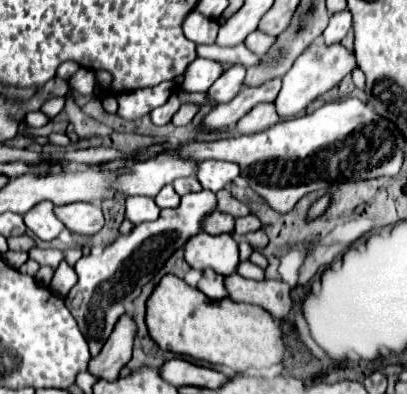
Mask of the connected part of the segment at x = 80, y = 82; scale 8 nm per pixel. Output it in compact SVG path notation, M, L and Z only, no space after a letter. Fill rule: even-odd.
M81 68L81 70L69 80L69 84L71 84L71 88L77 90L79 94L85 94L85 96L95 94L95 74L93 74L91 70L87 70L87 68Z

